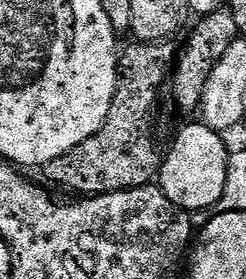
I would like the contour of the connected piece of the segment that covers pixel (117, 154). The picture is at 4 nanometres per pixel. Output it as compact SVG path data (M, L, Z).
M134 41L132 45L120 51L117 91L103 128L78 146L48 159L44 163L46 183L66 186L77 196L92 196L137 190L158 177L163 150L157 147L157 109L161 106L161 89L166 89L171 78L175 50L169 44Z

